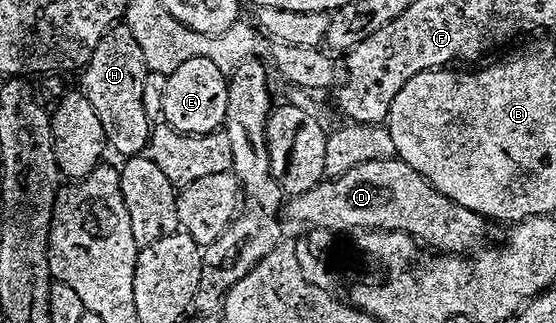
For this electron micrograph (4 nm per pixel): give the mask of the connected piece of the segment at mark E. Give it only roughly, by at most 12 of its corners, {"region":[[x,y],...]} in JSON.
{"region":[[211,57],[165,76],[160,118],[188,135],[225,122],[229,80]]}

